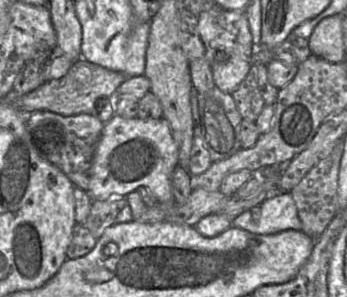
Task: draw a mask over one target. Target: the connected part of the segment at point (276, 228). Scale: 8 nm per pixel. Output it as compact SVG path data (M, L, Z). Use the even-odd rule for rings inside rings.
M273 192L260 204L260 219L254 222L251 208L232 219L232 225L255 234L302 230L297 207L290 192Z

